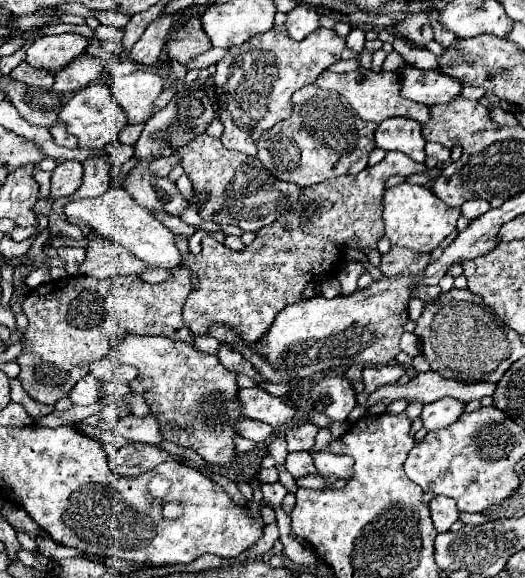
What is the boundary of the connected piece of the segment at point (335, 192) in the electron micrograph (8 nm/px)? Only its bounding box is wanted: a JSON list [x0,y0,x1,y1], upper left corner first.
[183,152,439,342]

